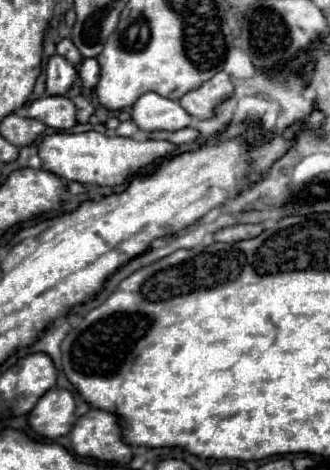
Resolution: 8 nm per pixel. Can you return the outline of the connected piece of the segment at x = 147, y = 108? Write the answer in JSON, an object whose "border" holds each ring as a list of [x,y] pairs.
{"border":[[[146,92],[132,108],[132,120],[142,132],[176,132],[192,124],[192,116],[174,100],[168,100],[156,92]]]}

